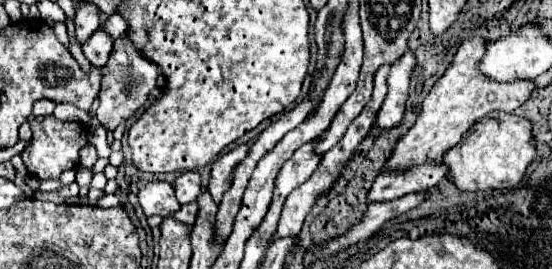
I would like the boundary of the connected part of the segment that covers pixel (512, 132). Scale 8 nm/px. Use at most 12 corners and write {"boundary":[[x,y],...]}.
{"boundary":[[494,114],[444,162],[460,190],[514,188],[536,158],[532,124]]}

